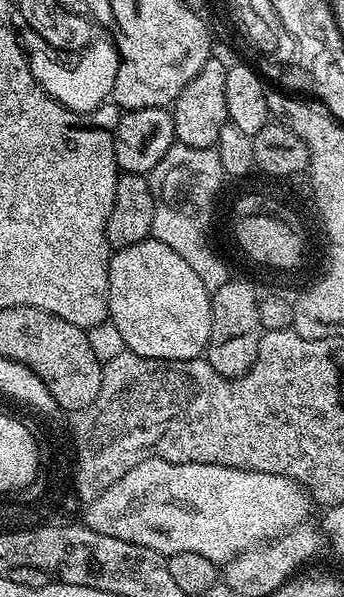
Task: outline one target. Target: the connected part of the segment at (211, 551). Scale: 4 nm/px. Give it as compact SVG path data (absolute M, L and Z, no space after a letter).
M143 460L138 462L138 466L134 466L134 470L122 474L122 478L118 478L118 482L114 486L102 488L97 496L93 496L91 500L87 501L85 508L88 509L82 516L82 522L98 534L106 534L110 538L122 538L122 542L134 542L134 546L146 546L150 550L161 552L165 558L179 552L189 552L190 554L202 554L205 558L210 558L210 562L214 562L217 566L223 566L241 552L247 552L249 548L271 542L287 534L290 529L305 523L309 519L308 511L314 508L314 504L303 486L278 474L262 474L258 470L242 470L234 466L218 466L217 464L175 464L165 460Z

